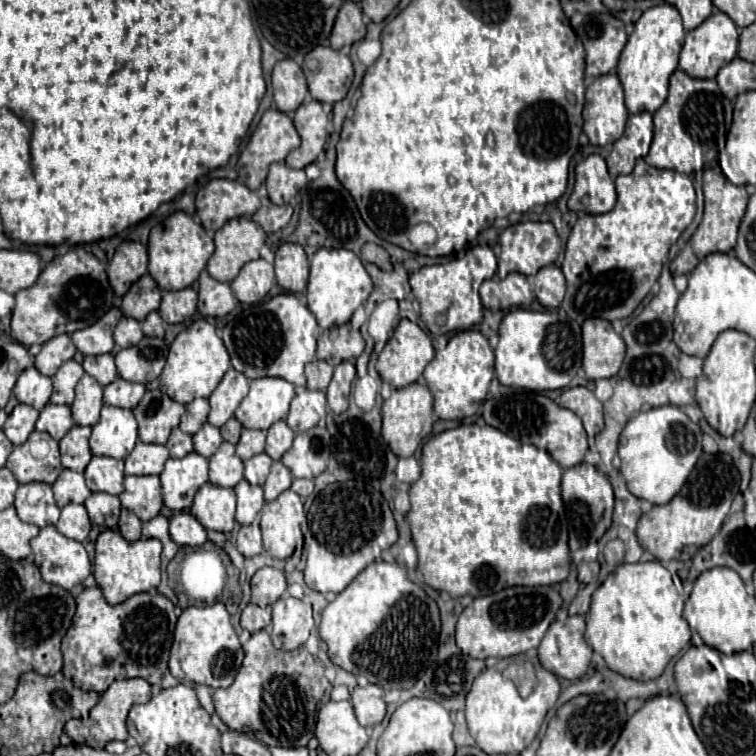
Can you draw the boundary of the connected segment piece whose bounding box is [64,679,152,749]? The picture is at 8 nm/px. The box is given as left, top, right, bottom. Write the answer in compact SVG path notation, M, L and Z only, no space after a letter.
M124 679L124 681L114 681L100 697L98 705L90 711L87 720L81 719L69 720L64 727L64 731L72 739L74 743L90 745L94 749L104 749L108 741L126 741L128 731L124 729L126 723L126 715L130 711L132 705L136 703L148 703L152 697L152 687L148 681L144 679Z

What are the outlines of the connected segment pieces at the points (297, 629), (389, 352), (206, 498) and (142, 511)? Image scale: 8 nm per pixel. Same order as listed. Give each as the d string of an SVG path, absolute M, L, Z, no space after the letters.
M282 597L278 603L274 603L272 613L272 643L278 649L292 651L306 643L314 619L312 619L312 605L294 599L294 597Z
M402 319L376 361L376 371L392 387L406 387L434 359L430 337L412 321Z
M204 483L192 503L192 515L206 527L220 533L230 533L234 527L236 495L232 489Z
M156 475L148 477L126 477L124 493L120 493L122 507L134 511L142 521L150 521L162 509L160 479Z

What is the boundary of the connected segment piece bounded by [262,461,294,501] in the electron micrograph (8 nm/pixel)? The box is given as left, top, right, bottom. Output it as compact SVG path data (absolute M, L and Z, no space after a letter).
M276 461L276 463L272 465L272 471L270 471L264 487L262 487L262 489L264 489L264 499L266 499L266 501L274 501L282 491L290 489L292 479L294 479L294 477L290 475L290 471L288 471L280 461Z

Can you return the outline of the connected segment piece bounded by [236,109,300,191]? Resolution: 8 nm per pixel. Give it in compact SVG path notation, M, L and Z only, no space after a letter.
M268 109L268 111L262 115L256 131L250 135L250 141L246 143L246 147L242 149L242 153L240 153L240 157L238 157L236 171L238 171L240 181L246 183L246 187L250 187L250 191L258 191L258 187L260 187L260 185L264 183L264 179L266 179L268 165L274 163L274 161L284 161L286 155L288 155L292 149L296 149L298 145L300 145L300 137L298 137L296 129L294 129L292 119L290 119L286 113L278 111L278 109Z

